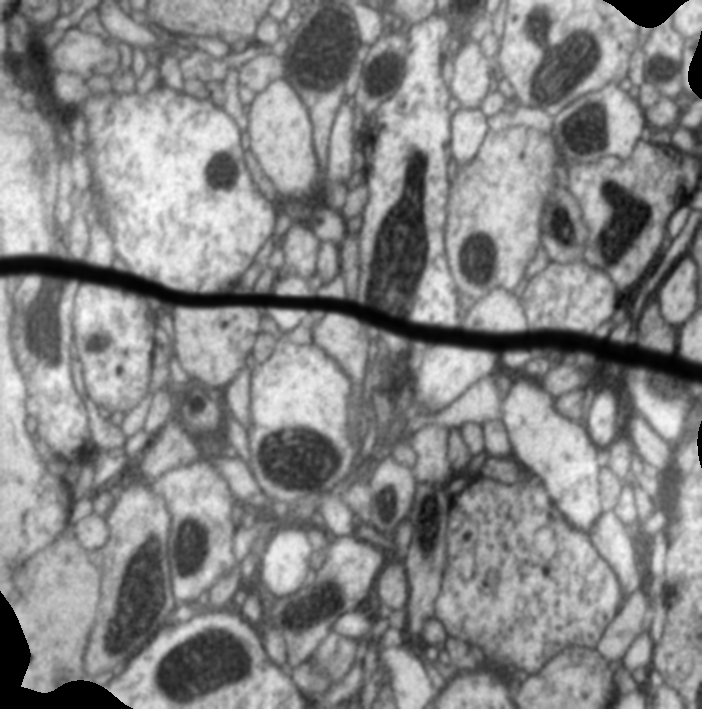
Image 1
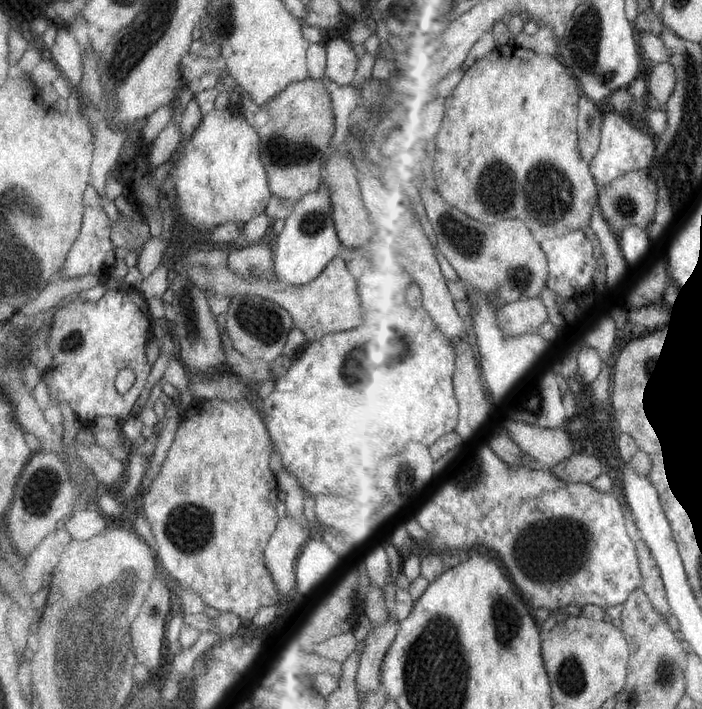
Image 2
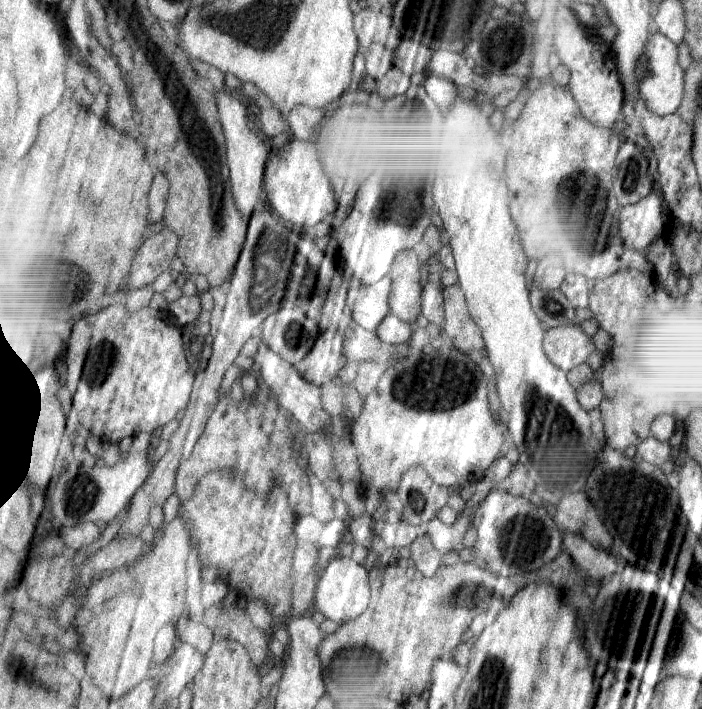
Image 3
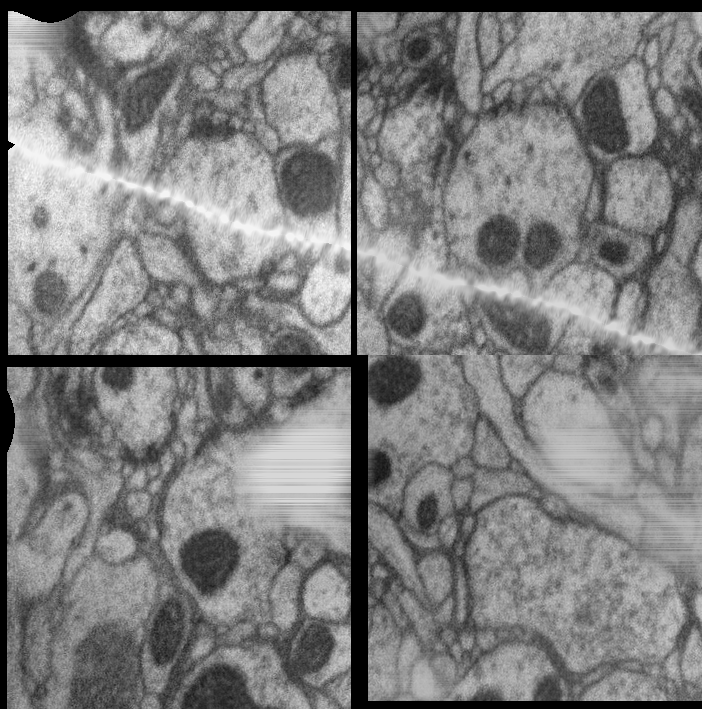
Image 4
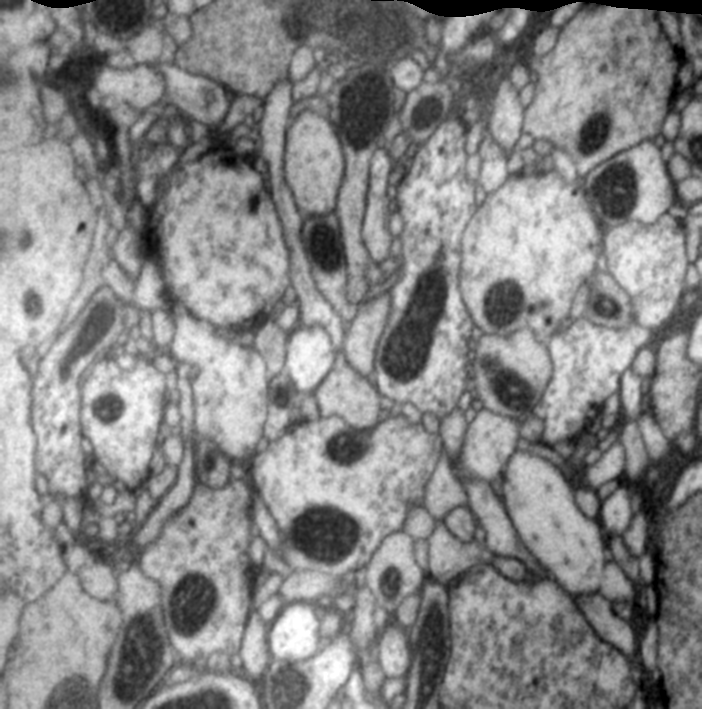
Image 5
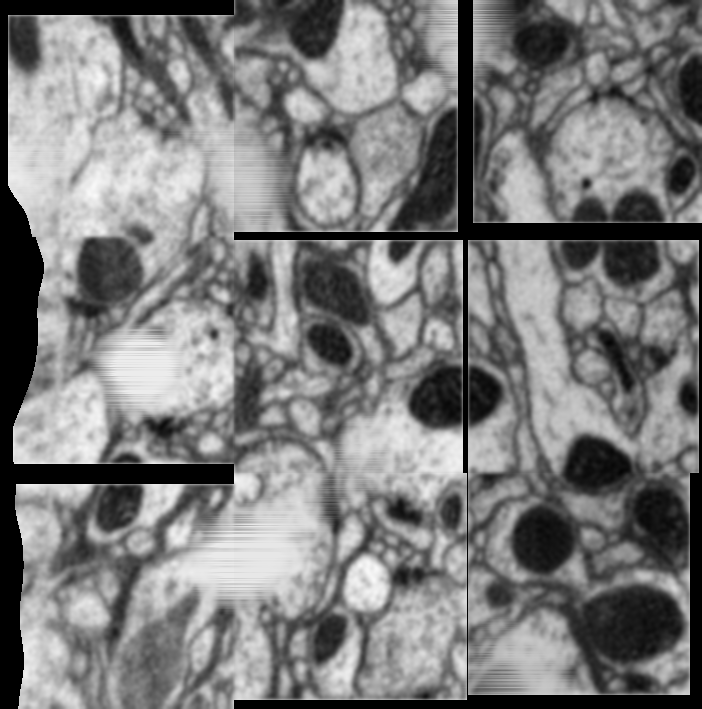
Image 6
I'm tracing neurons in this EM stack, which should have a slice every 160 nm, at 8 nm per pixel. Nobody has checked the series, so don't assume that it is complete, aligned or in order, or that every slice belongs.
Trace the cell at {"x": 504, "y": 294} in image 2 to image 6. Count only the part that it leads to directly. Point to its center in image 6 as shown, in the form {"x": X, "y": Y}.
{"x": 584, "y": 304}

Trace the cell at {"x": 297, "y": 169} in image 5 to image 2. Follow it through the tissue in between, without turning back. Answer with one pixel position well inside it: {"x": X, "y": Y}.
{"x": 264, "y": 48}

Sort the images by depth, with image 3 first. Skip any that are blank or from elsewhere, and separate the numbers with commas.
3, 6, 2, 4, 5, 1

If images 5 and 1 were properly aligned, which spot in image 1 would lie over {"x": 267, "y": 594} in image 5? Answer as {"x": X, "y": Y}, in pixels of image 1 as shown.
{"x": 272, "y": 524}

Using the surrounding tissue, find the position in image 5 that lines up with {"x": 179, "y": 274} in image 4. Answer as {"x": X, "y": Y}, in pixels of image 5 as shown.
{"x": 176, "y": 310}

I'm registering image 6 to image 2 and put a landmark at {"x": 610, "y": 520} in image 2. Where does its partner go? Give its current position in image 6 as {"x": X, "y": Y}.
{"x": 668, "y": 596}

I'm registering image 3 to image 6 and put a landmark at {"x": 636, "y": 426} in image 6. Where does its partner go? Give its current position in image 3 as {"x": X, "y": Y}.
{"x": 595, "y": 405}

